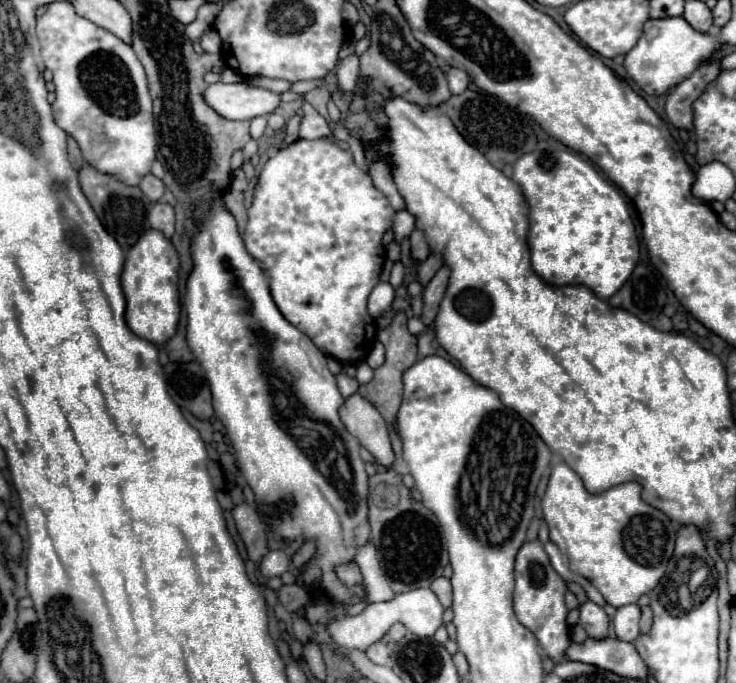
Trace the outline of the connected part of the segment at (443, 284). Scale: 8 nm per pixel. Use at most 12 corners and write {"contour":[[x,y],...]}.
{"contour":[[443,264],[423,290],[423,318],[433,326],[449,280]]}

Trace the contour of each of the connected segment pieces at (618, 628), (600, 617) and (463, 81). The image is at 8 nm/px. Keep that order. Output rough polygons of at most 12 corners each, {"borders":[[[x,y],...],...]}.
{"borders":[[[637,604],[617,608],[613,628],[619,640],[639,636]],[[581,604],[579,624],[589,638],[605,638],[609,616],[601,606]],[[459,68],[447,72],[451,94],[465,92],[469,76]]]}

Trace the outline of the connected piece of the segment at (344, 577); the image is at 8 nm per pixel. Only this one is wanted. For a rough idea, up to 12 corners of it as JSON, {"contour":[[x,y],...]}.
{"contour":[[355,562],[337,566],[339,580],[347,586],[363,582]]}

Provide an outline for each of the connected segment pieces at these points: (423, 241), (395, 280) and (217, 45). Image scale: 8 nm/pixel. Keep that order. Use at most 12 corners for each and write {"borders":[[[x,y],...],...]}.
{"borders":[[[411,232],[411,256],[425,262],[431,254],[425,232]],[[401,261],[395,262],[390,274],[394,288],[403,285],[405,268]],[[215,30],[205,32],[201,46],[205,52],[221,50],[221,38]]]}

